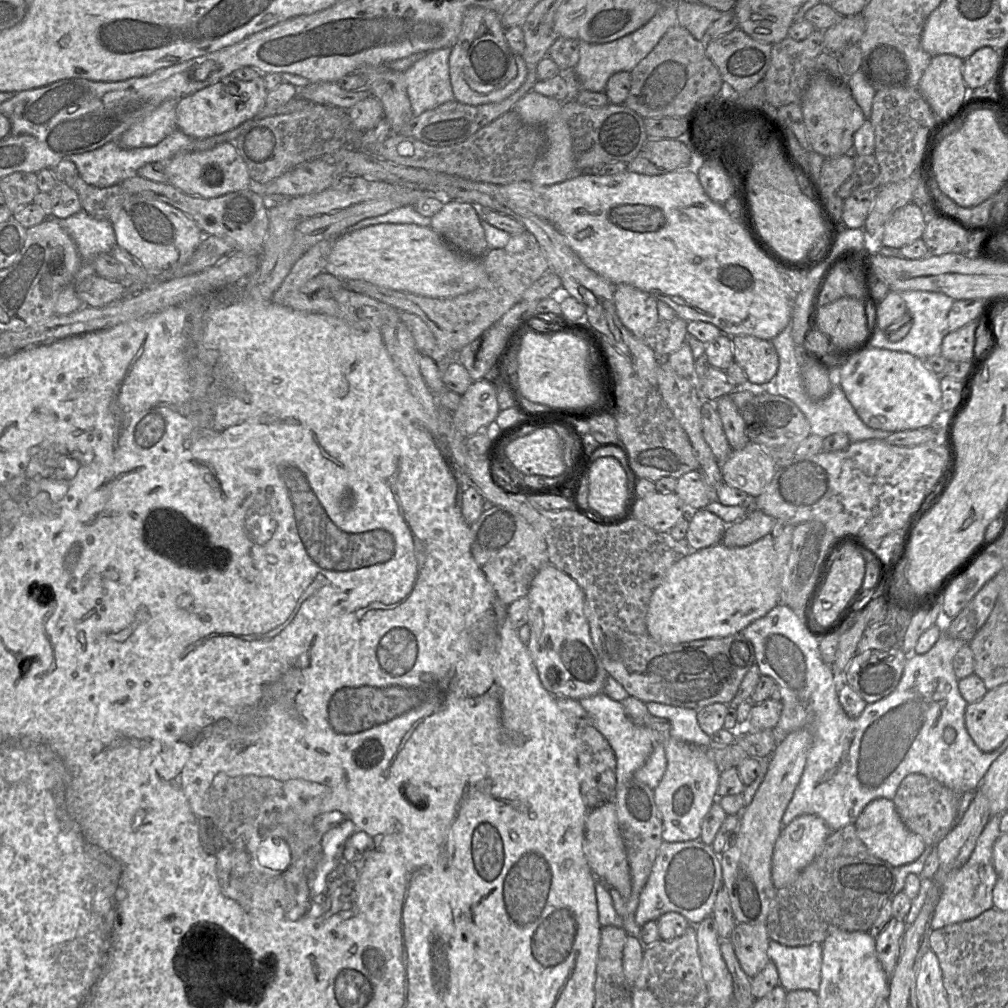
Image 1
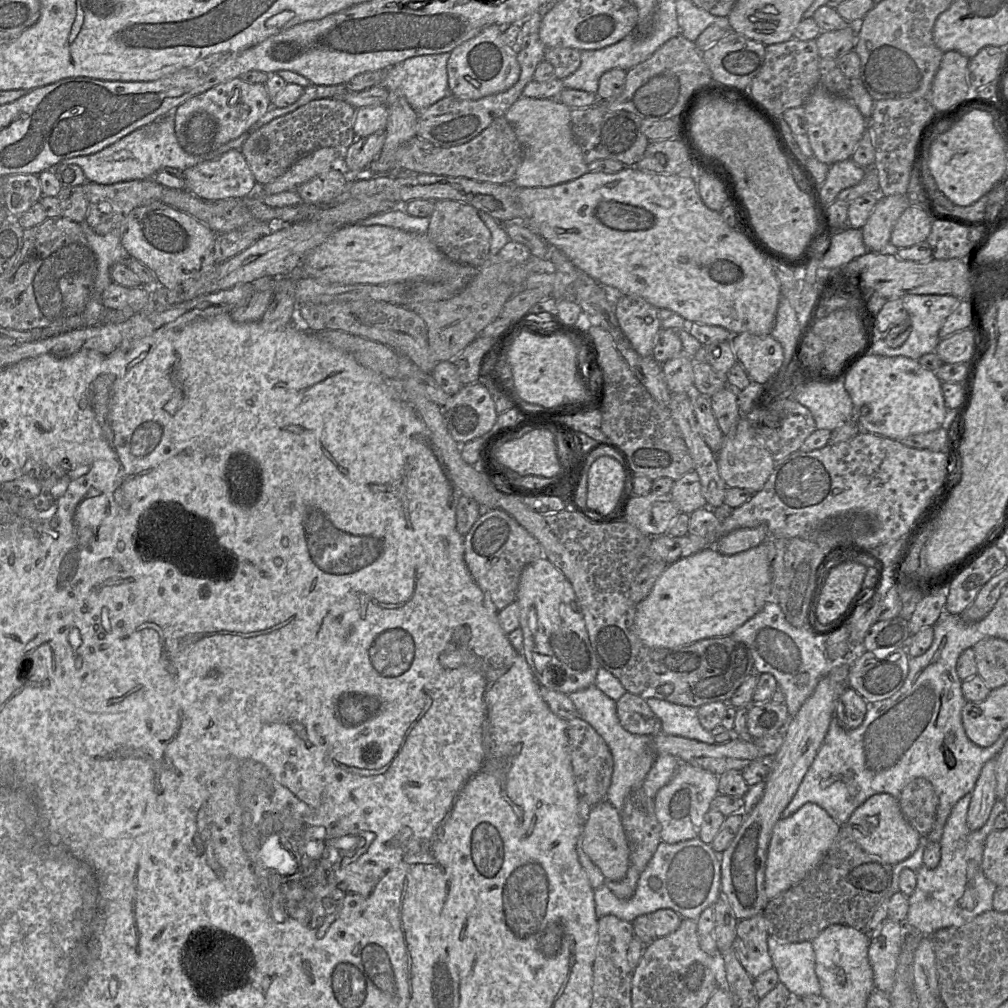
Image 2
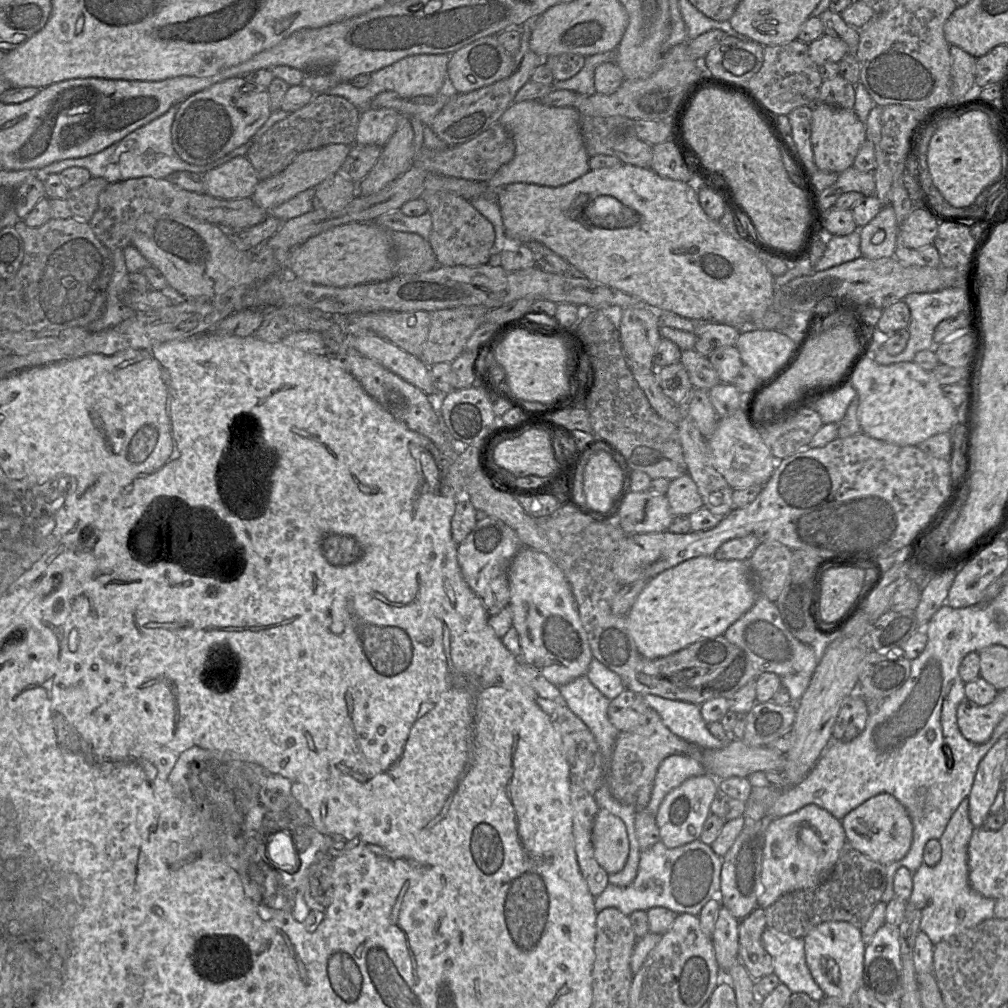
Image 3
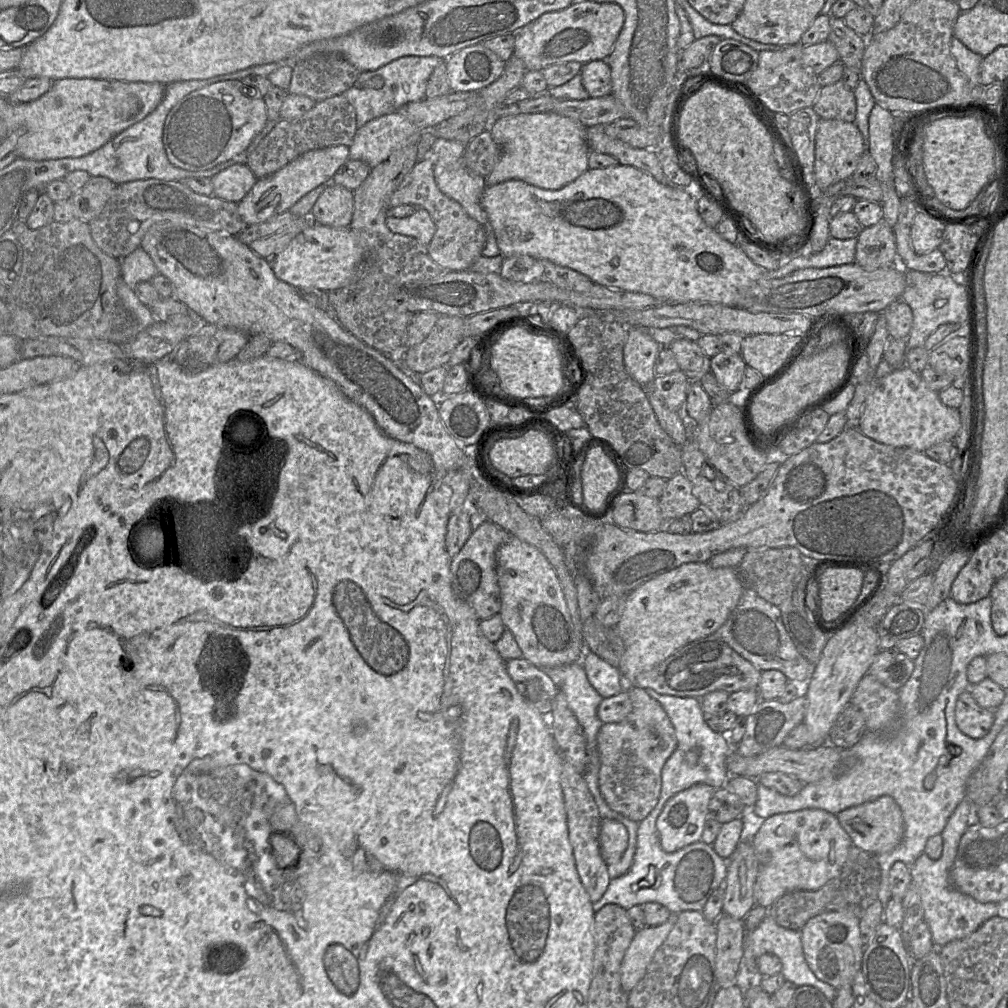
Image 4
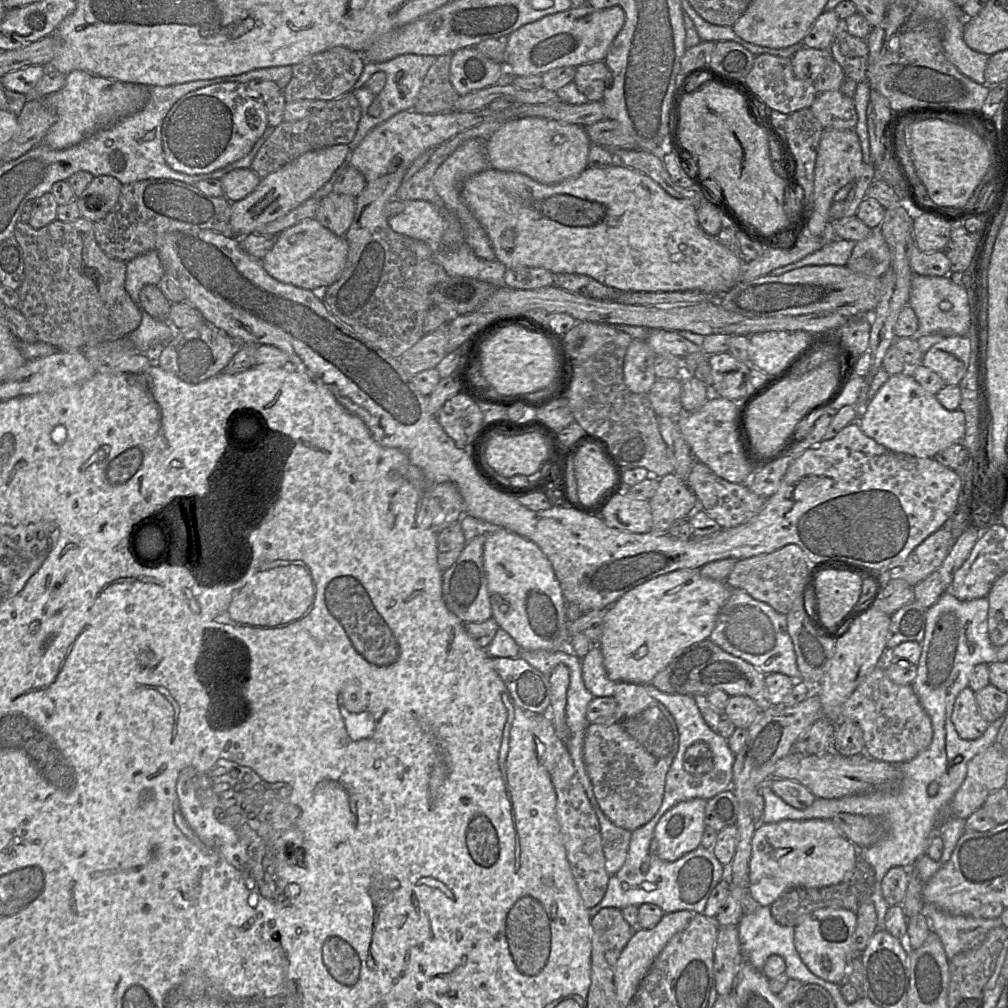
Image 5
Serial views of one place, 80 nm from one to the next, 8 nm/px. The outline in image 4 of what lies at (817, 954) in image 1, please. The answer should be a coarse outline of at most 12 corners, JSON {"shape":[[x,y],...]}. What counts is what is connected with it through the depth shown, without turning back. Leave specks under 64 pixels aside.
{"shape":[[768,915],[745,932],[740,976],[759,977],[757,959],[776,955],[781,974],[797,987],[836,991],[804,957],[800,931]]}

